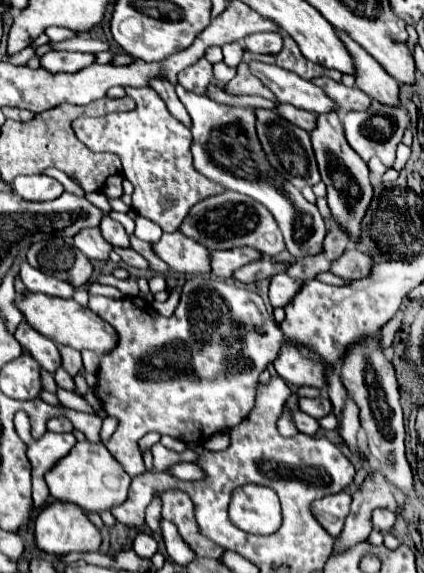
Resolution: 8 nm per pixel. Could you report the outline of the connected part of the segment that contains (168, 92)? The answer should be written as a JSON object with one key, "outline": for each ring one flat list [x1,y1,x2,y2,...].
{"outline":[[156,79,156,81,152,83,152,87,160,93,160,97,164,99,168,111,170,111,182,125,186,125,186,127,190,129,190,115,186,113,186,107,180,103,180,99,178,99,174,87,172,87,168,81,164,81,164,79]]}

